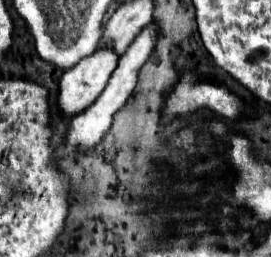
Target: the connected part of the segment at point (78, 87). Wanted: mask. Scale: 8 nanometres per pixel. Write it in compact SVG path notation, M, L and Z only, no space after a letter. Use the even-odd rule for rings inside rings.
M96 51L88 59L82 59L76 67L68 69L60 79L56 101L62 117L74 117L88 109L104 91L116 65L118 59L112 59L108 51Z

